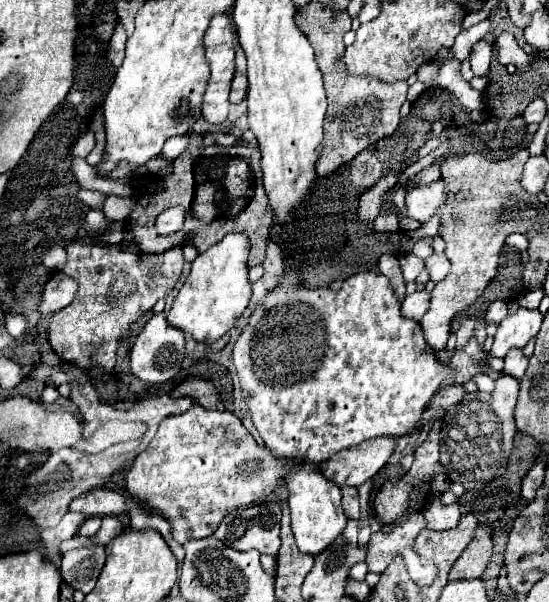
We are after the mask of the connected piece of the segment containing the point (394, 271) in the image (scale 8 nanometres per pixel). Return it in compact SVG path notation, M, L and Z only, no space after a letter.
M382 255L378 261L378 269L384 277L390 279L390 285L394 289L394 295L402 301L404 299L404 279L402 279L402 271L398 265L398 259L394 255Z

